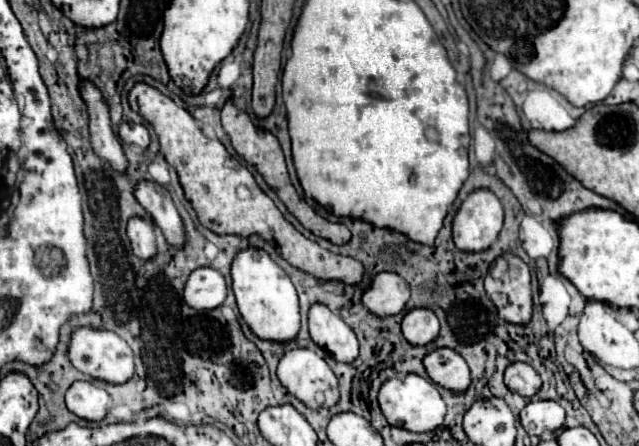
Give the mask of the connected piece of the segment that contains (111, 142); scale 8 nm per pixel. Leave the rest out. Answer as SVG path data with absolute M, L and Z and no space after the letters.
M79 82L81 98L89 112L89 132L91 132L91 146L99 158L111 164L113 170L123 172L127 168L127 158L123 154L121 142L115 138L111 130L111 118L109 118L109 106L101 94L101 90L89 82Z

